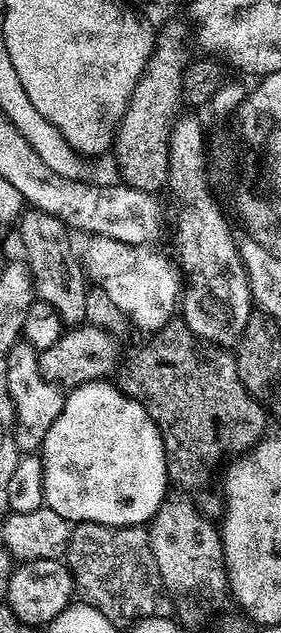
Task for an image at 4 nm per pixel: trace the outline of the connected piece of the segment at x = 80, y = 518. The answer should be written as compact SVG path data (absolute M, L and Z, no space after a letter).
M109 380L72 387L65 394L63 412L51 424L39 457L43 464L45 506L59 512L70 524L94 522L109 526L144 527L167 497L165 466L167 455L161 430L140 397L124 394Z

